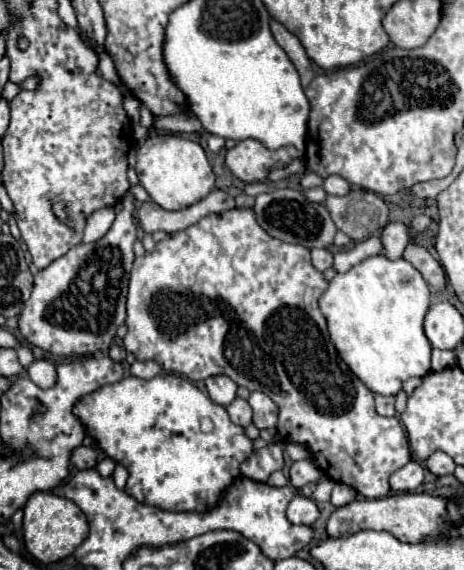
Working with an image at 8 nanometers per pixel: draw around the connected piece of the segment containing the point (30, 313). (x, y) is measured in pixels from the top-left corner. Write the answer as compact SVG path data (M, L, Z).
M126 194L120 200L120 204L122 208L118 210L112 228L102 240L94 244L74 246L68 254L60 256L48 268L40 270L34 276L32 296L26 300L24 310L18 320L18 328L24 340L30 342L32 346L38 346L56 356L92 356L96 352L110 348L116 336L116 328L124 324L124 318L126 318L126 290L128 290L130 268L134 262L132 246L136 242L136 226L134 226L134 216L132 216L134 196Z

